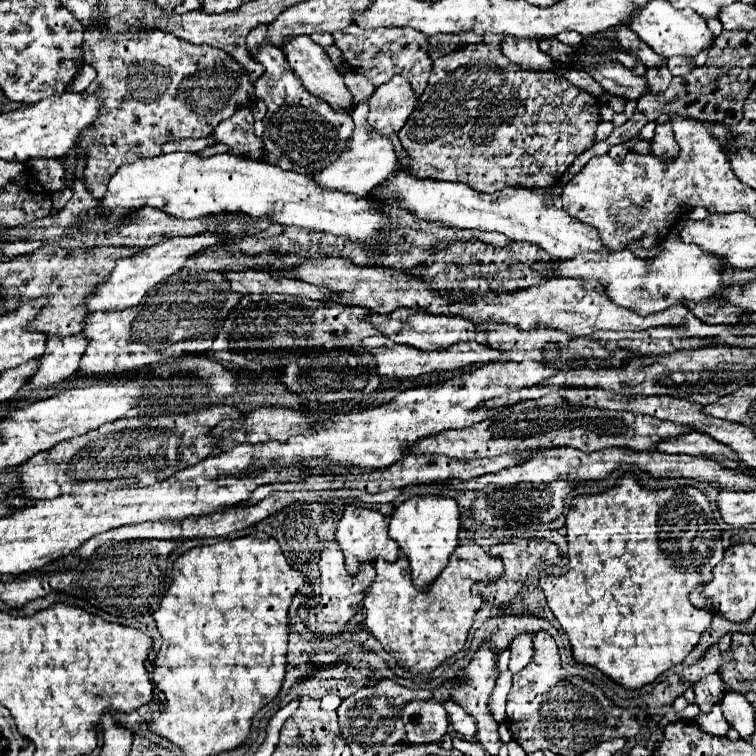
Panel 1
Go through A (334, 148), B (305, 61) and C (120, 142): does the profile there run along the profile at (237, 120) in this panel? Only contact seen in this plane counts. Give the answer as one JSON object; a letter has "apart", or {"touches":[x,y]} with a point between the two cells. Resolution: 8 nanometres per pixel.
{"A":{"touches":[263,148]},"B":"apart","C":{"touches":[229,117]}}

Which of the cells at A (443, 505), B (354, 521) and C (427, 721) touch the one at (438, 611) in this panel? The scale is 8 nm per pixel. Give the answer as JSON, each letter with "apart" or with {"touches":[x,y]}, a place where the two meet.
{"A":{"touches":[436,576]},"B":{"touches":[385,559]},"C":"apart"}

